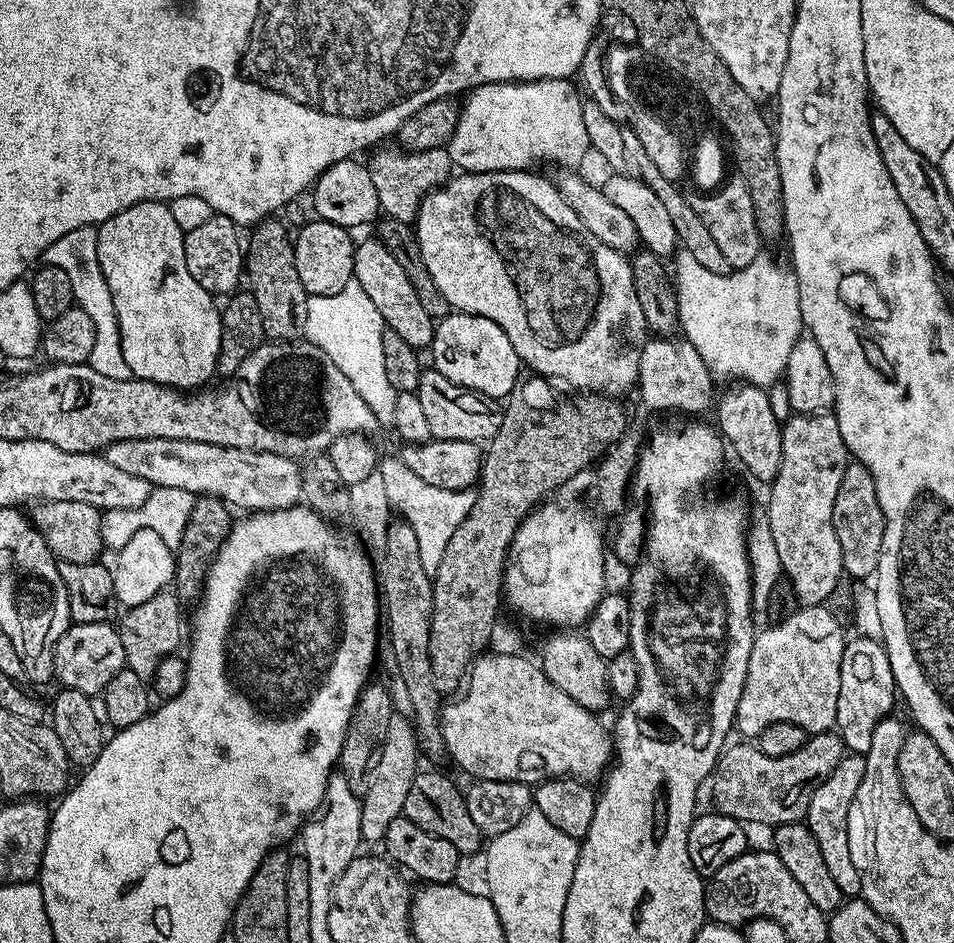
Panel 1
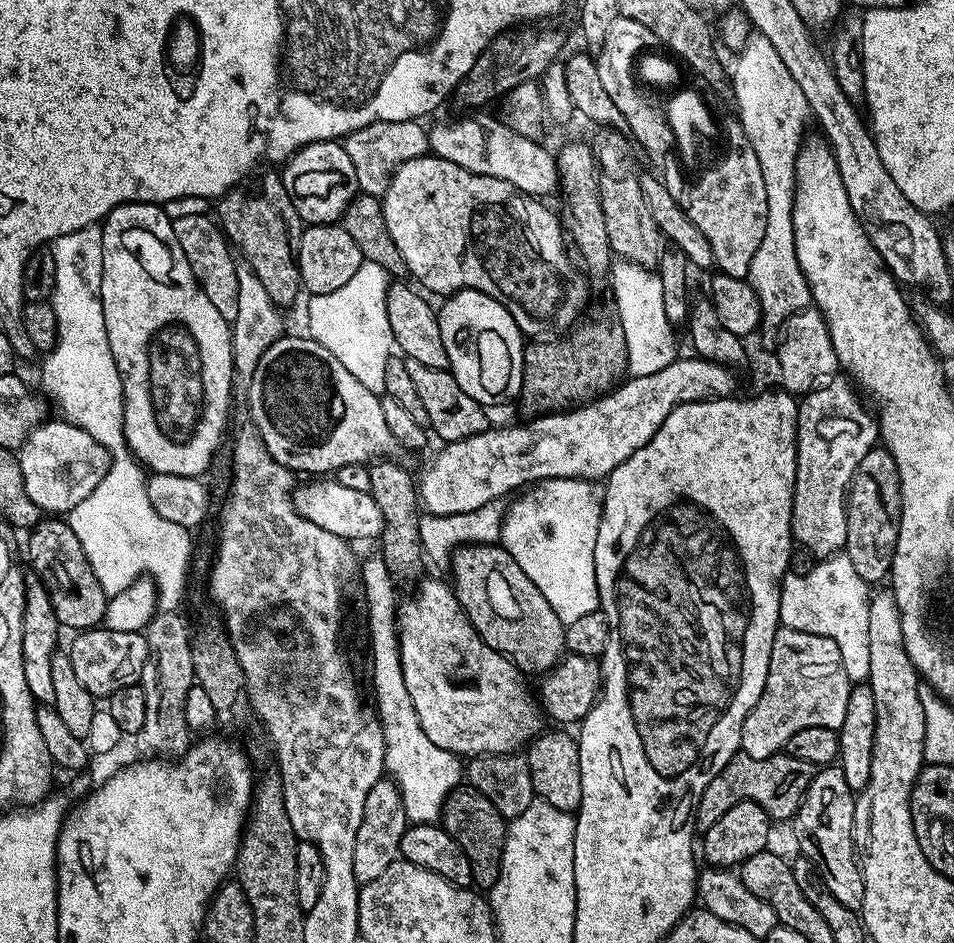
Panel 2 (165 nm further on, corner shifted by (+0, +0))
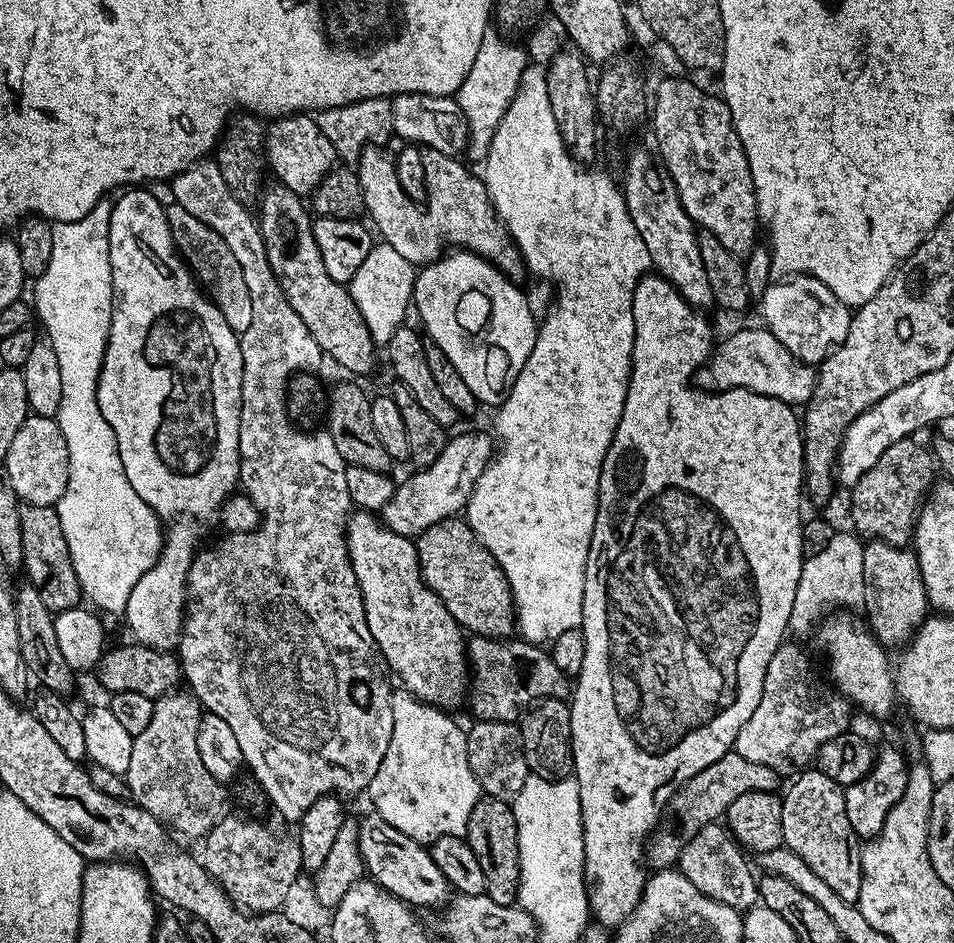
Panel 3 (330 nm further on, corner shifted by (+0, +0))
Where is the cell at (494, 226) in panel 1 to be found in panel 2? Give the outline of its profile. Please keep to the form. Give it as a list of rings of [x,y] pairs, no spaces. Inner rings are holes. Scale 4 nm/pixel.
[[[429,154],[406,162],[399,170],[392,173],[390,186],[385,190],[382,197],[382,211],[386,222],[386,230],[390,234],[390,238],[394,238],[394,246],[398,250],[398,254],[404,259],[407,275],[409,277],[412,275],[417,280],[415,283],[421,289],[429,288],[430,291],[437,292],[440,298],[447,298],[454,292],[461,292],[463,288],[478,290],[482,294],[494,298],[502,306],[506,306],[510,318],[514,318],[514,322],[519,326],[525,337],[555,338],[569,331],[581,319],[582,313],[580,311],[583,310],[584,303],[588,300],[587,282],[589,283],[589,281],[570,255],[561,217],[557,213],[555,216],[544,203],[543,199],[528,196],[525,192],[519,192],[513,184],[502,178],[490,178],[482,174],[474,174],[470,170],[462,170],[462,166],[454,166],[454,162],[446,162],[441,156]]]

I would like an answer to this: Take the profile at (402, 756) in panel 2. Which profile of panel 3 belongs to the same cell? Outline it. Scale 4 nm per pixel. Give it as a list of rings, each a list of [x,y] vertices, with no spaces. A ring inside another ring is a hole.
[[[407,690],[393,691],[392,703],[399,706],[394,718],[392,748],[400,751],[401,757],[396,756],[395,751],[388,751],[382,766],[378,766],[378,774],[374,774],[368,784],[366,792],[367,795],[372,795],[372,804],[376,807],[373,808],[375,815],[386,818],[386,822],[390,822],[394,830],[402,830],[406,838],[414,838],[425,846],[432,845],[443,836],[467,837],[470,810],[474,810],[482,793],[470,770],[470,758],[464,755],[465,729],[456,728],[452,732],[452,720],[448,717],[451,715],[445,714],[439,708],[417,706],[416,697]]]

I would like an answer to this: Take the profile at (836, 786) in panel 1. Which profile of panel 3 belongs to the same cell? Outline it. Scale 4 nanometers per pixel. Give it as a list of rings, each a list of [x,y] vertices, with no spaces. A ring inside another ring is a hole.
[[[815,770],[801,771],[796,778],[788,793],[782,796],[784,844],[798,854],[798,858],[802,858],[802,862],[806,862],[806,866],[810,866],[810,870],[814,870],[814,874],[818,874],[838,898],[856,904],[862,886],[861,845],[852,832],[850,818],[846,818],[844,788]]]

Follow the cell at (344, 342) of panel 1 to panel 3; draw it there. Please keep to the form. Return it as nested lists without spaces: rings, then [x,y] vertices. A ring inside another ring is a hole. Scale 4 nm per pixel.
[[[383,242],[373,243],[370,254],[366,254],[362,266],[358,266],[358,274],[354,274],[350,291],[377,345],[387,345],[394,330],[405,323],[404,315],[410,312],[417,271],[417,265],[402,258],[394,246]]]

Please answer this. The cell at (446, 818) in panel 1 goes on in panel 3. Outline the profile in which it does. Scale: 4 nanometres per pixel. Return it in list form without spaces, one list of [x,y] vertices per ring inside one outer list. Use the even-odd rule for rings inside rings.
[[[481,795],[474,810],[470,810],[466,839],[470,850],[478,854],[478,862],[482,862],[482,874],[486,874],[486,895],[494,898],[498,906],[515,905],[520,885],[520,859],[518,858],[518,826],[514,822],[511,803],[493,796]]]

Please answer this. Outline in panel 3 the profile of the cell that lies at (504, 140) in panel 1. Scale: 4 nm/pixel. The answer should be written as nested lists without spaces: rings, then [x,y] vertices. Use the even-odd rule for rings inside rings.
[[[490,30],[482,38],[482,46],[478,46],[478,54],[474,57],[474,66],[470,66],[470,74],[466,74],[462,86],[454,93],[454,99],[459,102],[468,119],[466,156],[469,156],[469,161],[482,162],[487,158],[494,132],[498,130],[498,124],[502,122],[514,94],[520,89],[522,74],[530,67],[525,49],[507,44],[499,34],[501,35],[499,31]]]

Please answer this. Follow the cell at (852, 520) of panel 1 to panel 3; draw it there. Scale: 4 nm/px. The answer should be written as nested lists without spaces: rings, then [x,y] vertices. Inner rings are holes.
[[[915,439],[899,440],[894,442],[862,474],[862,478],[856,484],[851,485],[852,492],[852,524],[856,536],[865,541],[881,540],[887,544],[907,545],[913,539],[914,529],[916,527],[916,518],[922,507],[922,497],[933,487],[932,472],[934,473],[934,457],[927,447],[915,444]]]

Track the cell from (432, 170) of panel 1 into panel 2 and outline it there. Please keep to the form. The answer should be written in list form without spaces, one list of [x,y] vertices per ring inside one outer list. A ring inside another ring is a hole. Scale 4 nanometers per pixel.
[[[420,120],[374,122],[343,137],[342,143],[350,150],[350,162],[354,166],[354,174],[358,174],[358,186],[363,195],[383,197],[390,186],[393,172],[414,158],[429,155],[428,128],[422,125]]]

